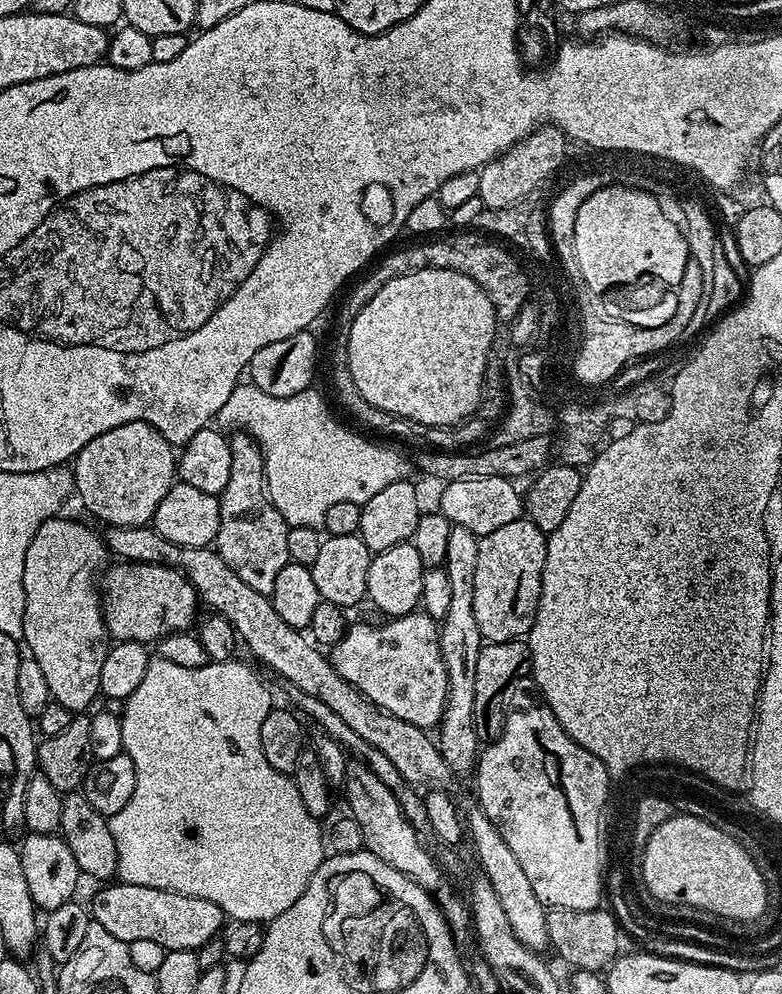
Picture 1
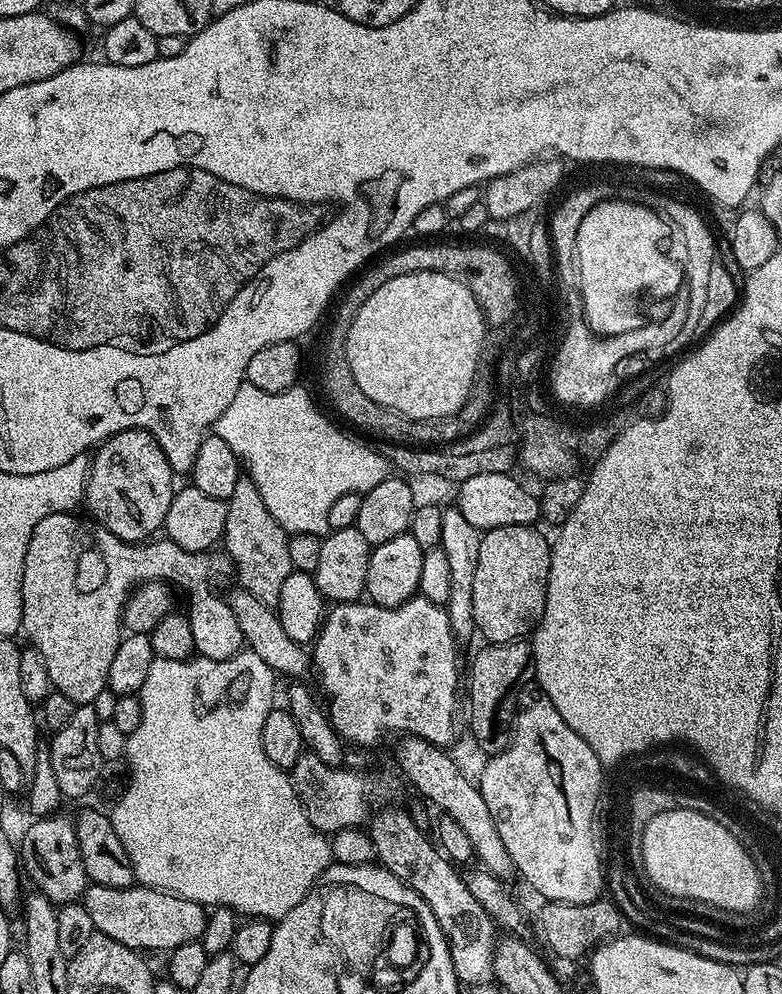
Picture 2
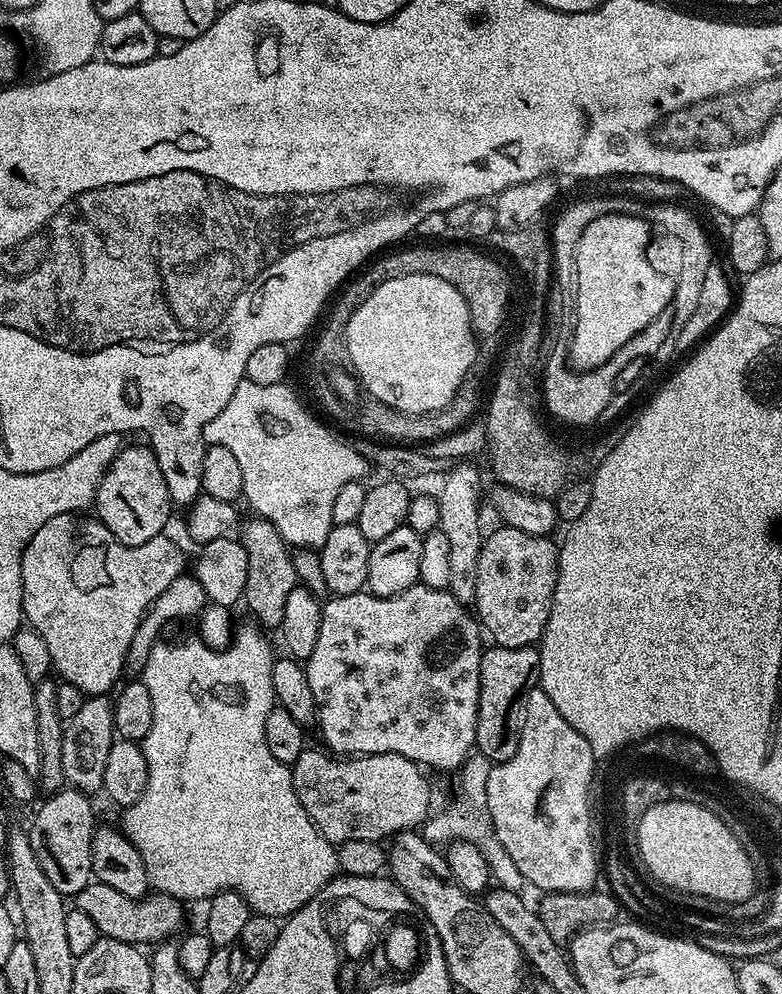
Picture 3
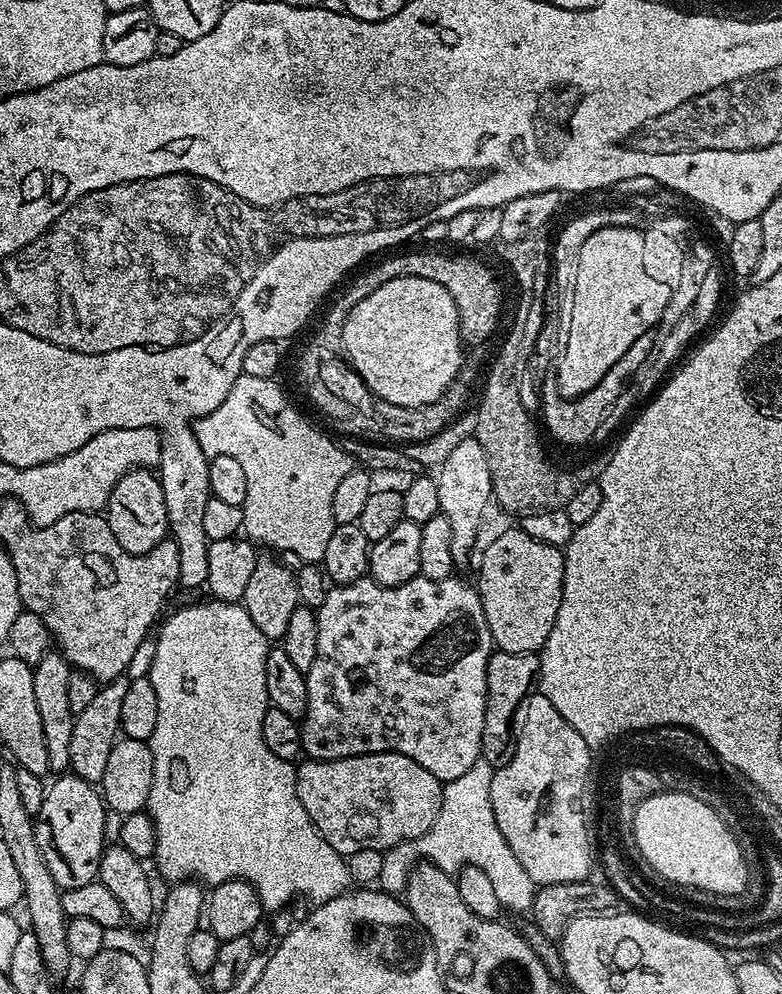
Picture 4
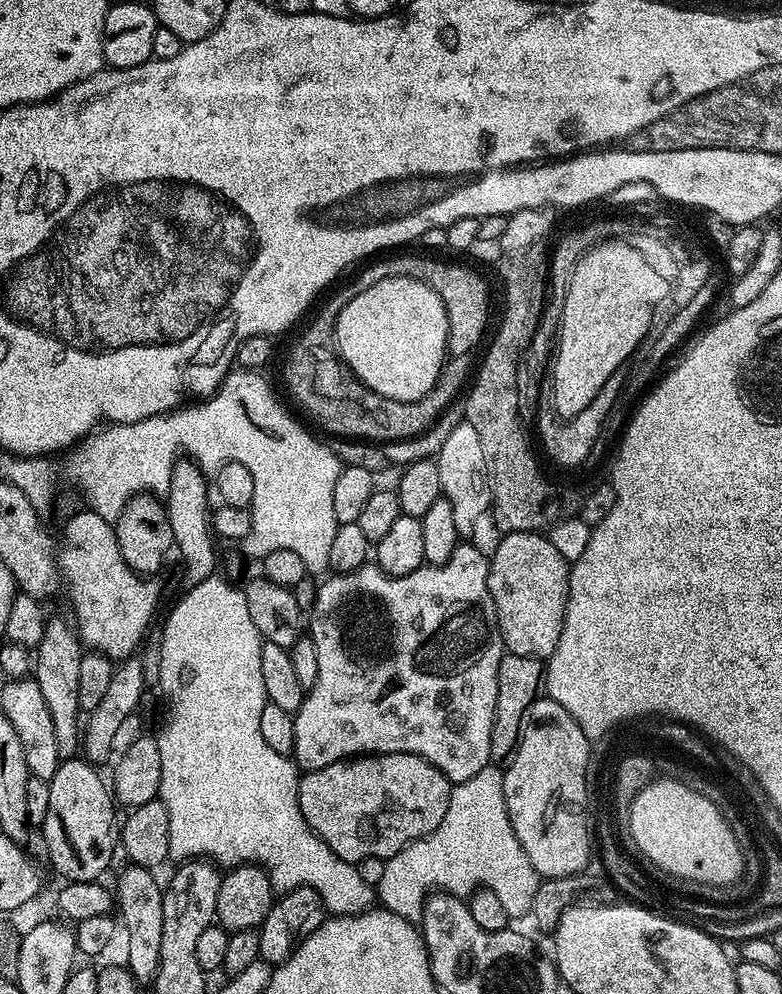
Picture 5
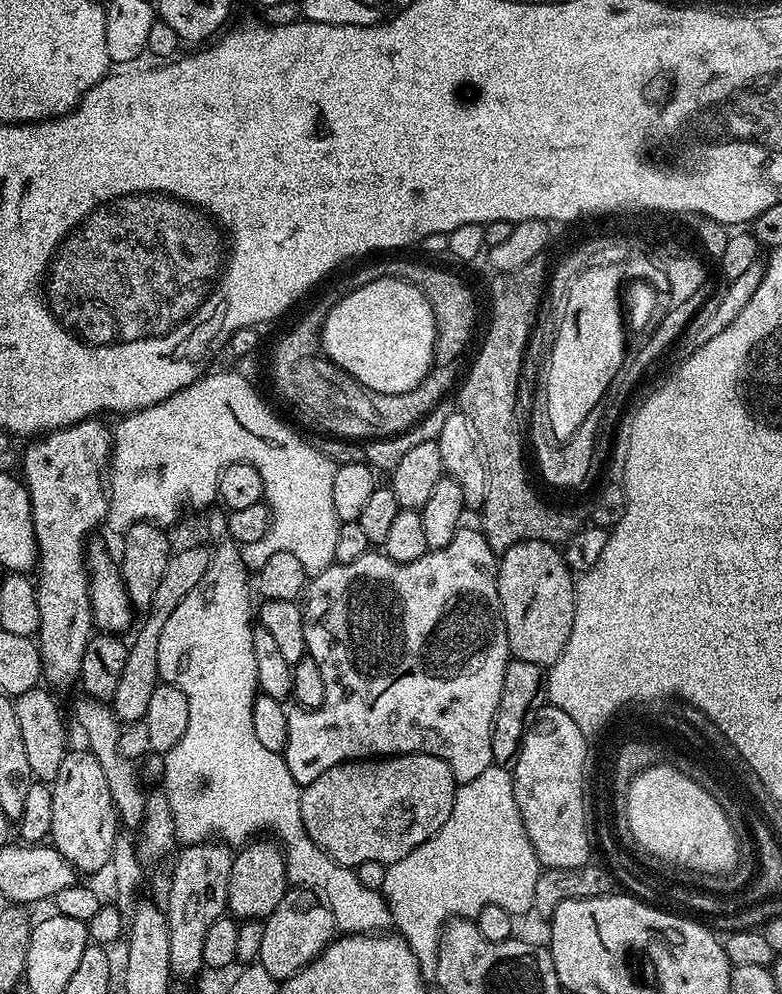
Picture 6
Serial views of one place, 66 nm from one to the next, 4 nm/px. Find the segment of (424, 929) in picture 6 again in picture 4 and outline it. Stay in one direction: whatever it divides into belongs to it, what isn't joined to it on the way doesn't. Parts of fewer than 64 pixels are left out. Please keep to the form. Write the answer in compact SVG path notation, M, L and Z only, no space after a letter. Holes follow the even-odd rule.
M481 758L470 766L470 770L466 770L466 774L443 785L442 806L438 810L438 818L434 818L434 826L430 826L430 830L417 840L407 840L384 853L378 881L383 891L403 893L408 885L409 871L419 860L438 866L449 874L459 873L460 869L471 866L482 870L486 878L490 878L494 891L498 893L498 902L507 911L509 908L512 912L527 913L531 909L538 886L530 874L526 874L522 862L514 858L514 850L510 850L506 838L502 838L502 830L498 830L498 822L494 822L494 806L490 802L493 771L490 762Z

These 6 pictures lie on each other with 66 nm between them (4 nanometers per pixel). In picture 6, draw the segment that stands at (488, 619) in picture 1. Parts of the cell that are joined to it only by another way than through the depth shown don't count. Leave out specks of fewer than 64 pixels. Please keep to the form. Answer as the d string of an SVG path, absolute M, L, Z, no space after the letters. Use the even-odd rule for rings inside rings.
M523 540L510 546L499 557L496 566L496 585L500 609L504 615L504 629L508 635L508 650L515 659L534 662L541 666L551 666L566 650L570 638L570 626L574 626L574 606L576 605L576 580L571 568L564 560L563 551L545 540Z

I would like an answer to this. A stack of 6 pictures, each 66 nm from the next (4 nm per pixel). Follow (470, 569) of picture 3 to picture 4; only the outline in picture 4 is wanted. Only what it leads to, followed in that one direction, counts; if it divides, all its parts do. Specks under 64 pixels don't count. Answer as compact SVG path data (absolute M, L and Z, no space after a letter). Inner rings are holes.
M475 438L458 442L458 446L450 450L450 458L446 458L446 462L440 465L435 481L438 486L440 515L450 522L450 550L454 550L456 565L463 566L468 560L468 555L477 551L476 535L484 524L484 511L488 508L488 500L490 504L493 499L486 450L482 450Z

